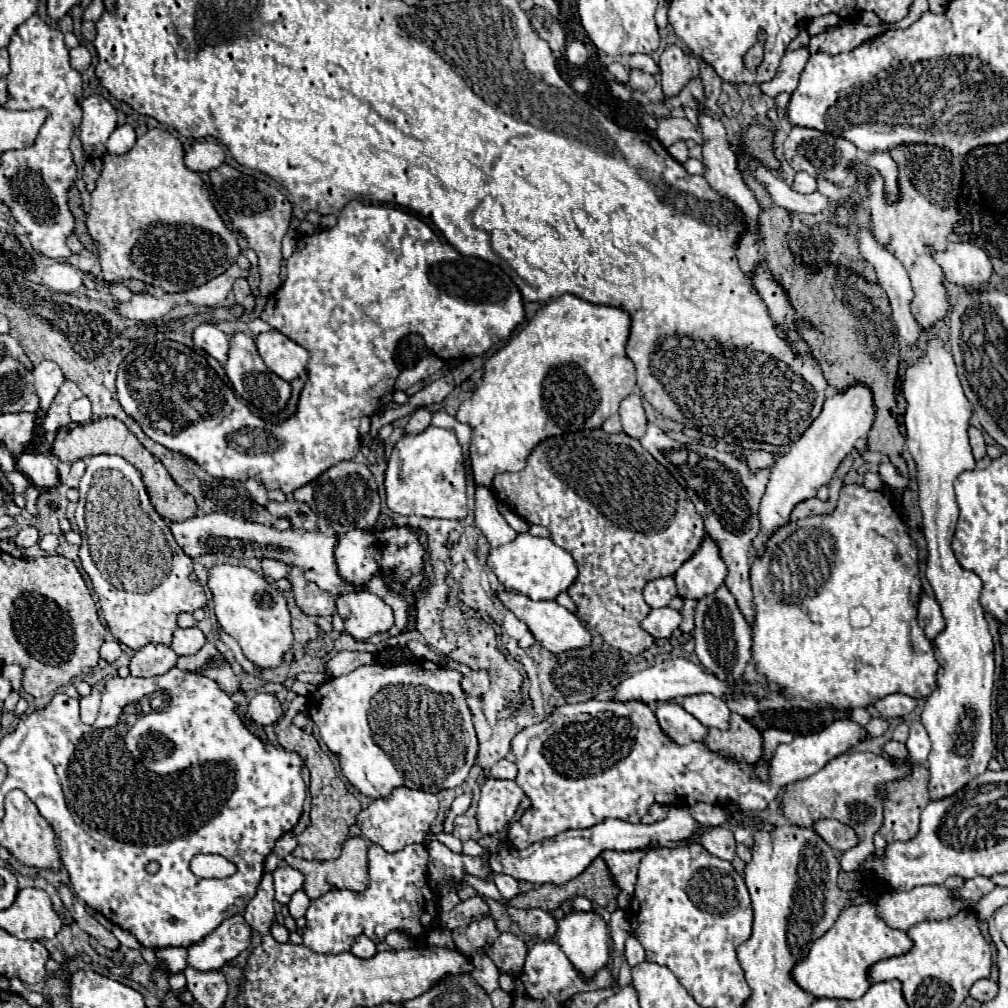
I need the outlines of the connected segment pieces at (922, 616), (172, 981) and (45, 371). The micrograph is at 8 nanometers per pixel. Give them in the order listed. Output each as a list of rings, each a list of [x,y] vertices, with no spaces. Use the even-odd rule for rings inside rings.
[[[927,593],[921,595],[921,601],[919,601],[919,617],[917,617],[919,625],[923,627],[925,635],[933,641],[933,637],[945,627],[945,621],[943,621],[943,615],[941,615],[941,609],[937,605],[937,601],[933,597],[929,597]]]
[[[183,973],[171,975],[171,977],[169,977],[169,985],[171,985],[171,993],[173,993],[177,999],[181,999],[181,993],[187,989],[187,987],[185,987],[185,977],[183,977]]]
[[[43,361],[39,367],[33,369],[33,375],[35,375],[35,389],[39,395],[39,409],[35,415],[39,419],[43,419],[43,417],[47,417],[47,411],[65,379],[63,379],[59,365],[53,361]]]

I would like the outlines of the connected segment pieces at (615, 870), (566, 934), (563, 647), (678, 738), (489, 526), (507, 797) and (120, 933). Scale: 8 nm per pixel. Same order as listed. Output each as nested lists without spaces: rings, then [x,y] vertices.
[[[637,849],[637,851],[603,851],[601,857],[609,865],[609,871],[613,873],[617,885],[623,889],[619,893],[619,907],[627,911],[631,897],[633,897],[633,885],[637,879],[637,869],[641,859],[647,855],[649,849]]]
[[[575,909],[559,921],[559,931],[557,931],[557,937],[555,937],[555,941],[561,945],[563,953],[569,957],[569,961],[587,979],[593,977],[593,973],[597,973],[601,967],[607,965],[607,959],[609,959],[607,939],[609,939],[607,923],[597,911],[575,911]]]
[[[501,591],[501,593],[497,593],[497,597],[503,601],[503,605],[509,611],[513,611],[517,615],[517,619],[521,619],[529,627],[533,637],[547,651],[563,653],[569,649],[581,649],[581,647],[591,645],[591,633],[587,631],[587,627],[573,613],[569,613],[565,607],[561,607],[557,601],[531,601],[529,597],[519,595],[515,591]]]
[[[667,701],[657,707],[655,717],[661,731],[675,745],[689,745],[693,741],[703,741],[707,727],[701,725],[691,713],[687,713],[677,701]]]
[[[477,487],[475,493],[475,523],[487,537],[491,547],[501,547],[517,537],[517,533],[507,525],[503,515],[495,509],[493,493],[485,487]]]
[[[487,779],[481,785],[481,797],[477,807],[477,823],[483,835],[495,835],[507,827],[513,819],[521,799],[523,789],[515,781]]]
[[[115,925],[111,931],[113,931],[113,935],[119,939],[119,943],[121,943],[121,945],[131,947],[131,949],[141,949],[139,941],[137,941],[137,939],[135,939],[131,933],[125,933],[125,931],[123,931],[121,927],[117,927],[117,925]]]

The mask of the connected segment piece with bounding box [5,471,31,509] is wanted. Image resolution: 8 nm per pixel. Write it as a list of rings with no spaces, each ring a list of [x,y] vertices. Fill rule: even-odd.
[[[19,471],[5,473],[5,477],[7,477],[7,481],[11,483],[11,497],[13,497],[13,503],[23,509],[23,507],[25,507],[25,491],[27,491],[27,487],[31,485],[31,481],[29,481],[23,473],[19,473]]]

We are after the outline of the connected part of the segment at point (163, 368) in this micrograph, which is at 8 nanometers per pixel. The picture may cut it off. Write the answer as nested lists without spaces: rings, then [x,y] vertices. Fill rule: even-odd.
[[[351,201],[349,205],[345,205],[345,209],[339,213],[339,221],[333,229],[321,229],[319,233],[313,235],[301,235],[297,239],[297,249],[293,251],[293,255],[287,259],[287,279],[285,283],[267,299],[267,305],[261,313],[261,319],[267,321],[273,329],[281,331],[283,335],[287,335],[289,339],[293,339],[297,345],[301,345],[303,349],[309,351],[309,365],[307,365],[307,383],[299,395],[297,401],[297,411],[281,421],[281,423],[269,423],[265,419],[259,419],[257,415],[253,415],[243,403],[237,401],[234,390],[223,383],[223,379],[215,373],[215,369],[207,363],[205,355],[185,347],[181,343],[175,341],[161,341],[161,343],[151,343],[151,345],[141,345],[135,347],[119,365],[117,371],[117,399],[123,407],[123,411],[133,417],[139,427],[145,431],[147,437],[151,437],[153,441],[165,445],[171,451],[179,451],[185,457],[193,459],[197,465],[201,465],[209,475],[213,477],[221,477],[221,479],[239,479],[245,481],[249,477],[257,477],[257,481],[261,481],[267,489],[281,489],[283,493],[293,493],[293,489],[307,485],[309,481],[313,481],[313,477],[319,477],[325,469],[329,469],[329,465],[353,459],[359,449],[361,449],[361,435],[359,435],[359,421],[363,416],[372,416],[379,409],[387,406],[387,403],[393,401],[393,385],[395,379],[399,377],[399,367],[393,361],[393,353],[397,347],[397,341],[401,337],[409,334],[419,334],[425,341],[426,346],[433,351],[437,357],[441,359],[459,359],[459,357],[475,357],[475,355],[483,355],[487,349],[491,349],[495,343],[499,343],[501,339],[507,339],[511,335],[511,331],[525,319],[523,309],[521,309],[521,293],[519,289],[513,285],[511,289],[511,277],[507,275],[507,285],[505,285],[505,273],[497,267],[491,265],[483,259],[477,257],[463,257],[459,251],[456,251],[450,244],[444,243],[431,231],[431,227],[427,223],[423,223],[419,217],[409,215],[401,209],[393,209],[386,204],[363,205],[359,201]]]

